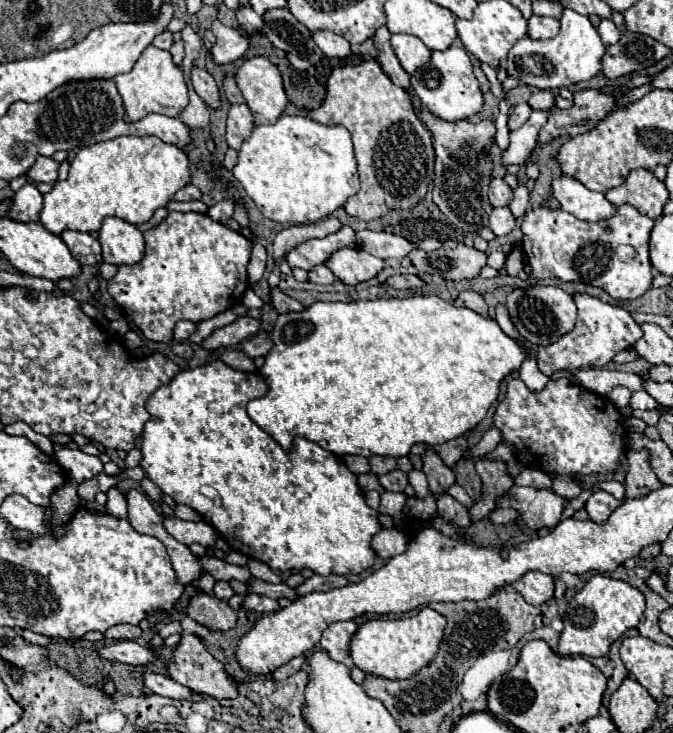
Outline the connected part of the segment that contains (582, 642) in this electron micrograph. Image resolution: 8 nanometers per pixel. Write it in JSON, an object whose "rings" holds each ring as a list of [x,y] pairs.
{"rings":[[[593,575],[585,587],[567,603],[563,615],[563,631],[559,637],[559,655],[585,655],[585,657],[603,657],[609,653],[609,647],[631,627],[637,627],[645,611],[645,597],[639,589],[631,587],[625,581]]]}

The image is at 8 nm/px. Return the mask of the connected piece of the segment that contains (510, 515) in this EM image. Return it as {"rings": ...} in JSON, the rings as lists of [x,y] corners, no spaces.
{"rings":[[[497,509],[491,513],[491,521],[495,521],[495,523],[509,523],[513,519],[519,519],[517,509]]]}

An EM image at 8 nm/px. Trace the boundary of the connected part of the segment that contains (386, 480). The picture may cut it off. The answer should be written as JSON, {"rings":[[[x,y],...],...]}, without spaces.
{"rings":[[[395,469],[387,474],[378,476],[380,484],[387,491],[401,492],[408,485],[407,473]]]}

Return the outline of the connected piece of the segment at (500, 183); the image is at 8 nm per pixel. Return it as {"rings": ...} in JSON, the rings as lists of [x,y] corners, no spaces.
{"rings":[[[493,179],[489,185],[489,203],[493,207],[505,207],[513,199],[511,187],[503,179]]]}

